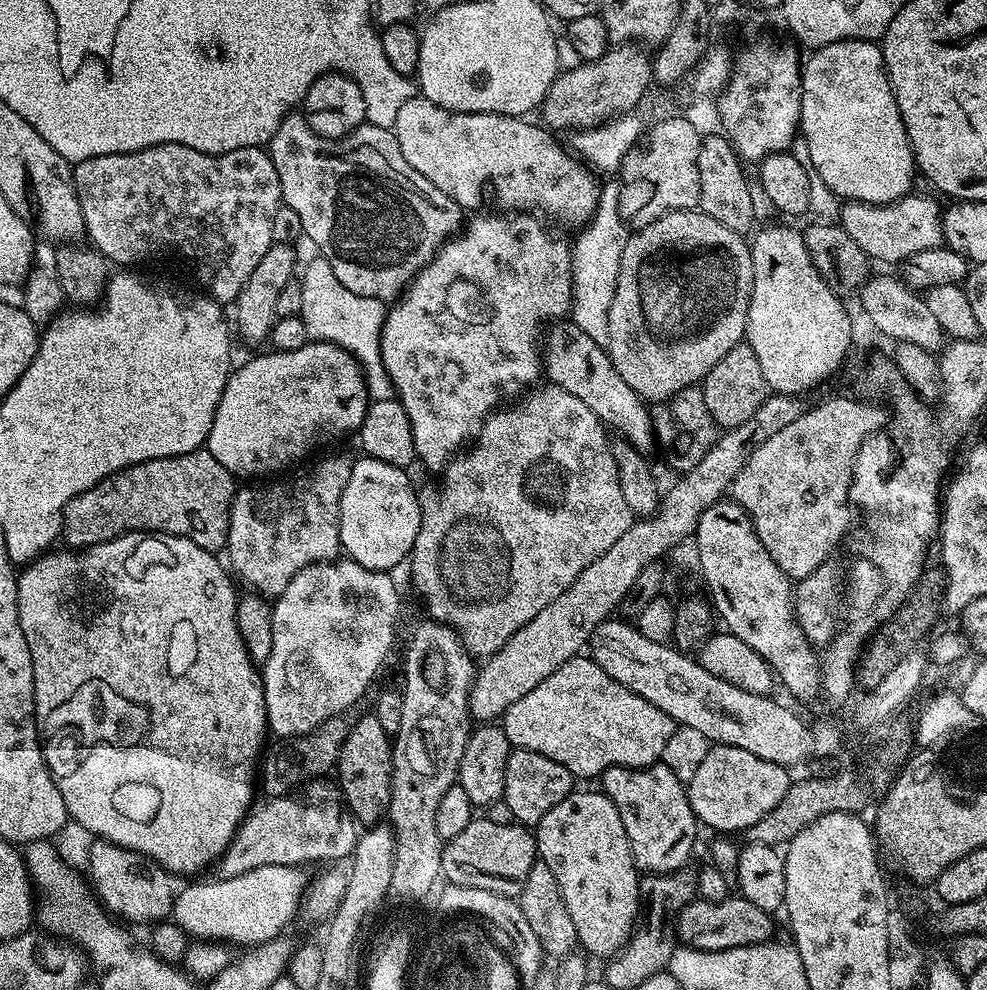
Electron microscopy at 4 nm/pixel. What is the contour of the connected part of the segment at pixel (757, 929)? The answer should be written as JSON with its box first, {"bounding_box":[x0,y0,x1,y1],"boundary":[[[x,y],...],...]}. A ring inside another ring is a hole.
{"bounding_box":[676,894,773,952],"boundary":[[[729,894],[725,900],[695,899],[681,908],[676,918],[676,934],[681,945],[713,952],[730,950],[738,946],[762,944],[769,939],[772,932],[773,917],[767,912],[758,910],[754,902],[746,902],[739,894]]]}

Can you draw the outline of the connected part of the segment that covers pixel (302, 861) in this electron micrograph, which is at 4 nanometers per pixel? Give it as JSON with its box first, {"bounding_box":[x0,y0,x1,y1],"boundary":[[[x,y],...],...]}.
{"bounding_box":[215,778,358,880],"boundary":[[[317,778],[300,785],[295,792],[289,792],[286,796],[273,796],[267,799],[264,805],[253,807],[245,816],[237,828],[230,846],[225,850],[220,859],[215,861],[215,879],[226,880],[238,877],[240,874],[249,874],[260,866],[274,866],[275,864],[287,864],[307,866],[314,860],[328,860],[324,862],[344,862],[351,857],[358,839],[358,825],[352,818],[340,789],[331,779]]]}

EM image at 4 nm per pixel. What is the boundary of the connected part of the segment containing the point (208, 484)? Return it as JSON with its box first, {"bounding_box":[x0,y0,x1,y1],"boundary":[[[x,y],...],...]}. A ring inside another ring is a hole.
{"bounding_box":[62,450,237,554],"boundary":[[[207,450],[147,460],[129,468],[110,474],[90,490],[78,494],[64,507],[62,540],[76,550],[92,548],[107,540],[124,536],[127,532],[155,532],[165,536],[184,536],[190,542],[202,546],[202,550],[213,554],[225,551],[228,543],[232,497],[236,495],[237,481],[231,472]]]}

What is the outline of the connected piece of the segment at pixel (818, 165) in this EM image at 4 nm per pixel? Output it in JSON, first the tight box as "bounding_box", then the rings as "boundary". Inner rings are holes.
{"bounding_box":[799,40,918,204],"boundary":[[[839,40],[833,44],[827,44],[821,48],[815,49],[811,53],[812,56],[803,61],[802,71],[800,73],[800,122],[799,122],[799,131],[802,133],[803,138],[806,140],[807,145],[810,148],[810,159],[814,164],[815,169],[818,174],[822,176],[822,182],[826,184],[830,191],[832,191],[837,198],[841,201],[847,202],[850,200],[860,200],[863,204],[892,204],[895,200],[901,200],[904,196],[909,195],[912,192],[912,178],[917,175],[918,169],[916,167],[916,159],[912,156],[912,147],[910,146],[910,138],[906,134],[906,126],[902,122],[902,114],[898,110],[898,102],[894,98],[894,90],[890,86],[888,81],[888,74],[884,71],[884,54],[879,43],[870,41],[870,40]]]}

